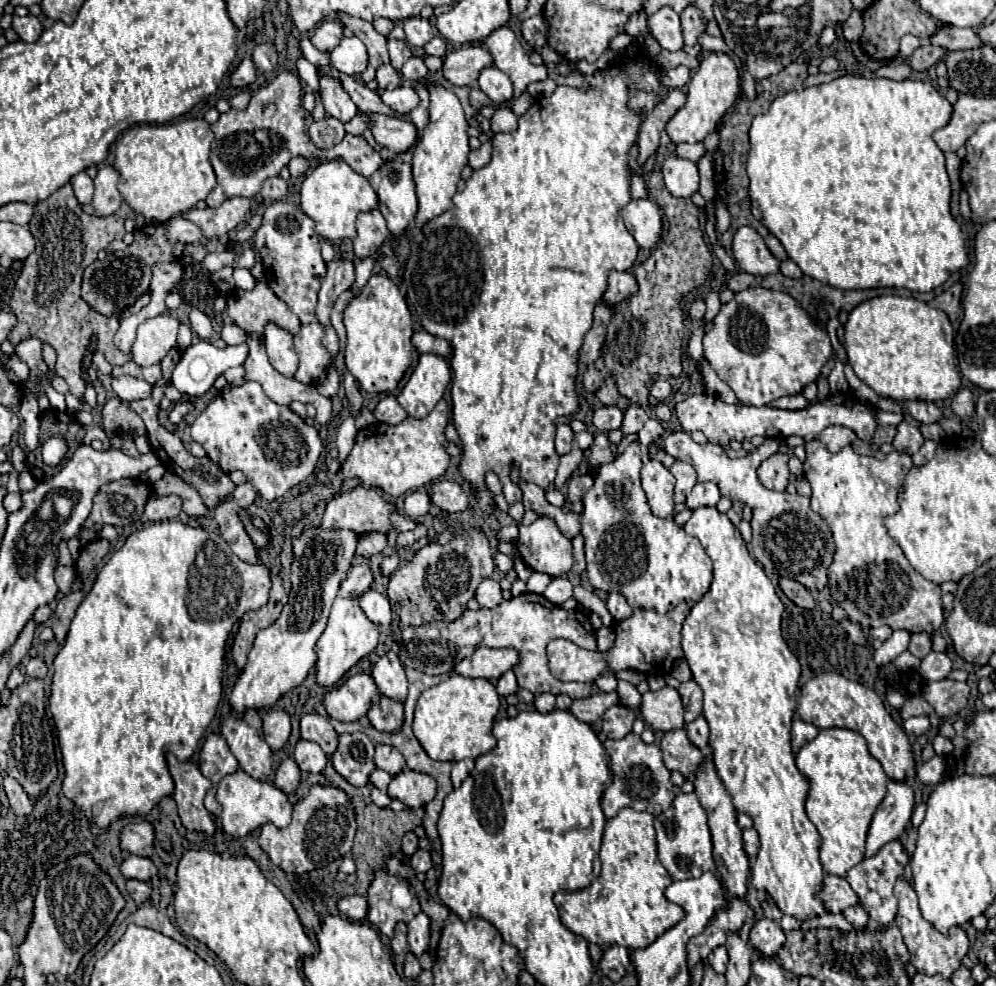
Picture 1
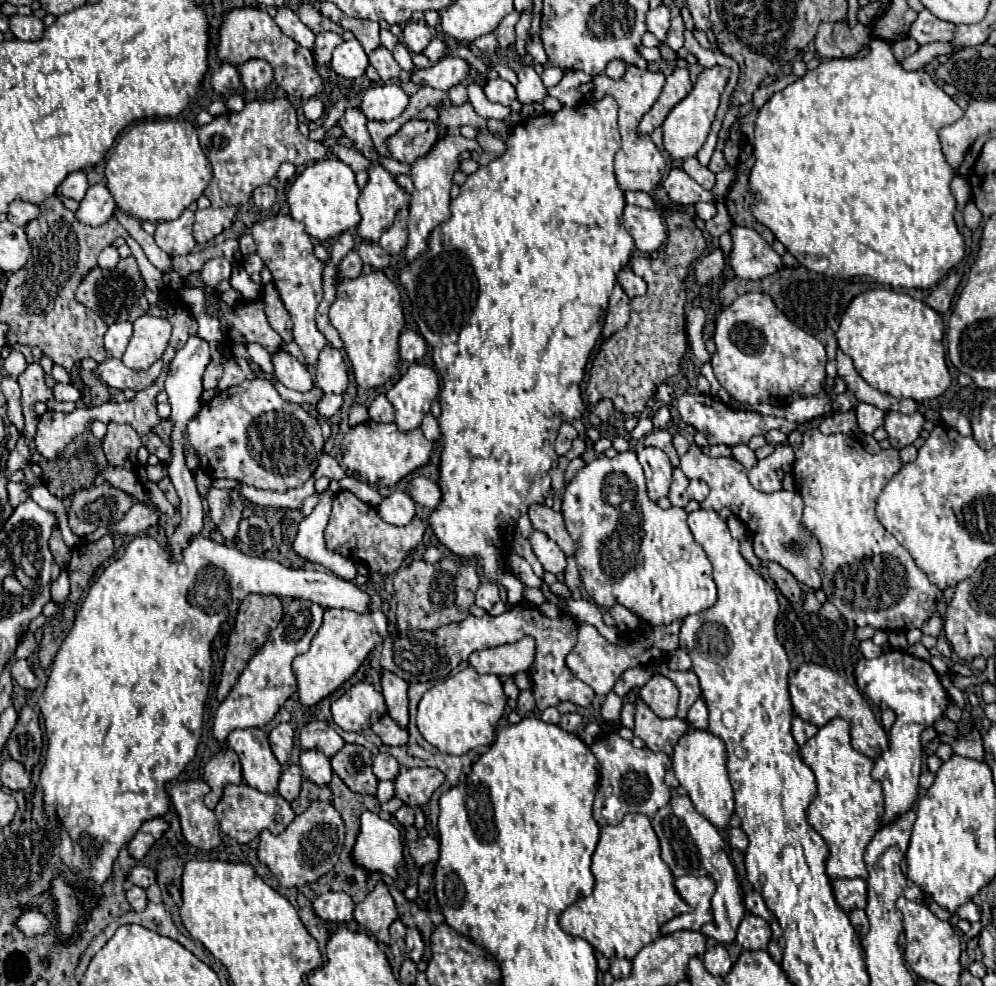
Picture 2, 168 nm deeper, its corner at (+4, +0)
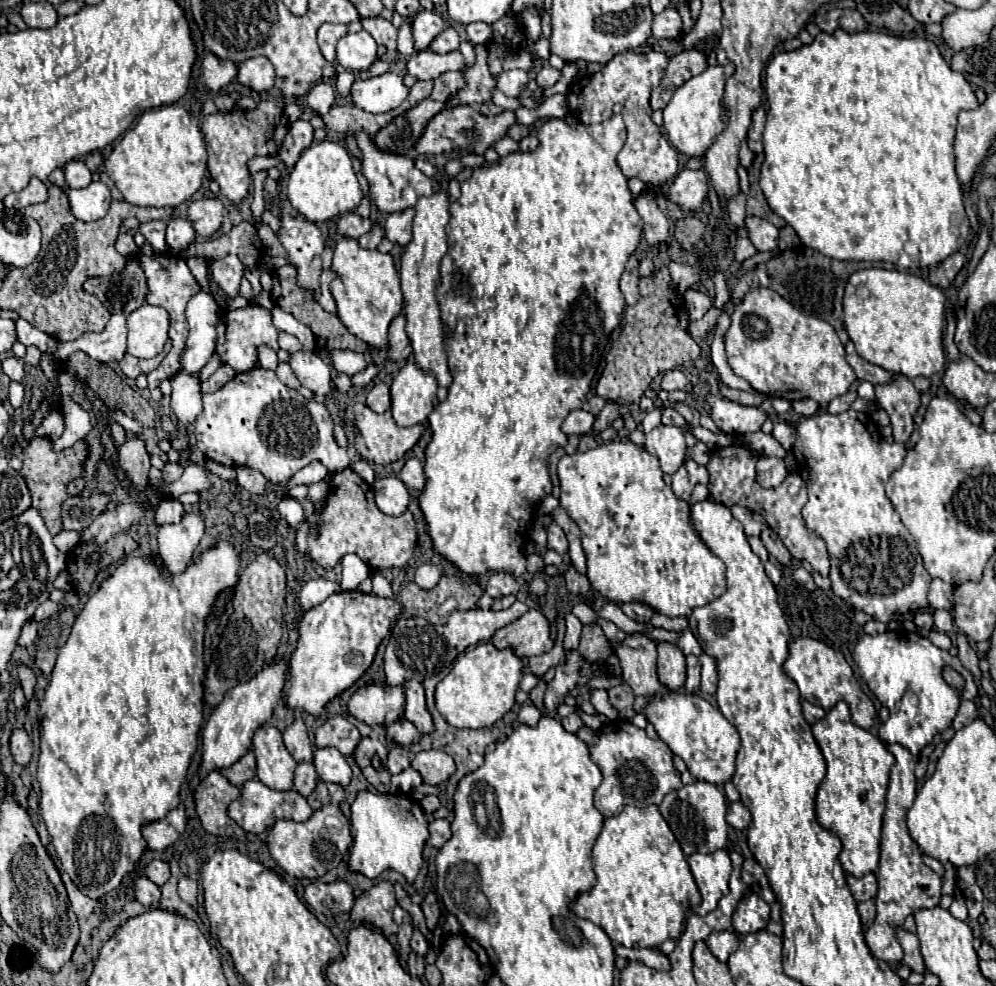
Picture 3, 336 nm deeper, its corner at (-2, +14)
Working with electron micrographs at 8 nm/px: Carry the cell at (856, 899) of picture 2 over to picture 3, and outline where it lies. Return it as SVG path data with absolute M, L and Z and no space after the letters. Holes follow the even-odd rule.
M865 874L863 878L855 878L855 876L847 876L847 884L853 892L853 898L857 902L865 902L877 896L877 878L875 874Z

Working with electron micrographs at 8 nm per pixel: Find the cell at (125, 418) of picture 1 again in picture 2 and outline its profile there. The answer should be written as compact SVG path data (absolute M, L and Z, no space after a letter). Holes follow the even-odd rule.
M109 424L107 436L103 440L103 452L107 456L109 466L123 466L135 470L137 464L137 450L141 440L129 424Z

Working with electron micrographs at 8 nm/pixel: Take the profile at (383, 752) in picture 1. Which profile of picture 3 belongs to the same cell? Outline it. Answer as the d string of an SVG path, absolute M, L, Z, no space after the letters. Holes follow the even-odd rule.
M395 746L395 748L389 750L389 762L387 762L387 768L389 768L391 774L399 774L401 770L409 768L409 764L411 764L411 754L409 754L405 748Z

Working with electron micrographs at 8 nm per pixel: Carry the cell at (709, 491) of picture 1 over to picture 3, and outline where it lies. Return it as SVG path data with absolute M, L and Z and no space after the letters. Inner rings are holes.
M687 460L687 462L685 462L685 468L687 468L689 478L691 478L693 484L707 484L707 482L709 482L707 468L705 468L705 466L699 466L695 460Z

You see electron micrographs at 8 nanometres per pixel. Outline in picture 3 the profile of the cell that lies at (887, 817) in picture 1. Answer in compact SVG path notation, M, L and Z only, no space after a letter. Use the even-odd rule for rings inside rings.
M895 630L877 636L865 634L853 652L853 660L857 662L861 678L867 682L877 700L889 708L891 716L879 728L879 740L885 746L899 744L913 758L919 758L921 750L933 740L937 732L943 732L951 726L957 716L961 698L973 700L977 696L977 686L973 676L961 666L957 656L951 656L947 650L941 650L931 644L929 638L919 636L915 632ZM943 668L957 670L967 682L963 692L949 686L943 680Z

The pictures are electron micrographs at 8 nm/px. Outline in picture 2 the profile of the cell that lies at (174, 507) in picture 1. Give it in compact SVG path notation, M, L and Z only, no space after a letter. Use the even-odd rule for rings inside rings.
M133 504L133 508L123 516L123 520L119 520L113 526L113 532L121 534L121 536L137 536L141 532L145 532L147 528L157 524L157 510L153 510L147 504Z

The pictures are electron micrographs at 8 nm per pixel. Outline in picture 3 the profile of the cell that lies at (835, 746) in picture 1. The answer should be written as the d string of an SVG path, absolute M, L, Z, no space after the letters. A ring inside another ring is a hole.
M837 702L823 720L813 724L813 736L827 762L827 774L819 784L815 798L817 820L839 836L843 844L839 862L847 874L859 878L867 872L875 872L879 864L879 838L889 770L895 764L895 758L877 736L851 722L849 706L845 702Z

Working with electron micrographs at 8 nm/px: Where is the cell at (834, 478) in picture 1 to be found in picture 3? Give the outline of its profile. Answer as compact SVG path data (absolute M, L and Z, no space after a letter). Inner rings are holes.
M847 410L837 416L825 412L799 422L793 454L797 462L795 470L803 480L807 480L809 490L809 500L803 506L803 520L807 528L813 528L827 542L831 558L829 578L833 582L833 592L851 602L855 610L861 610L885 624L889 620L913 620L917 612L927 612L927 590L931 576L923 568L923 560L917 550L909 548L911 544L915 544L915 540L901 524L899 514L893 510L893 504L885 496L885 482L889 480L891 472L903 464L903 458L907 456L907 446L901 442L889 444L871 424L869 416ZM881 580L887 584L885 590L879 590ZM901 588L903 592L899 592Z

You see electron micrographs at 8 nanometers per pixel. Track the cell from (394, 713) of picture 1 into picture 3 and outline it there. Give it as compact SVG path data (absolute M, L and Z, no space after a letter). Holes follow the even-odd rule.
M399 718L399 720L391 722L391 724L387 724L385 728L387 728L389 738L393 738L395 742L405 744L405 746L409 746L413 742L419 742L419 738L421 738L421 732L405 718Z

